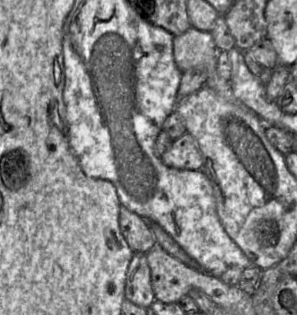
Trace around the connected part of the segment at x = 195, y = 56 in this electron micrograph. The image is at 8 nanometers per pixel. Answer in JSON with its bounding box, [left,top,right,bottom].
[173,26,241,103]

